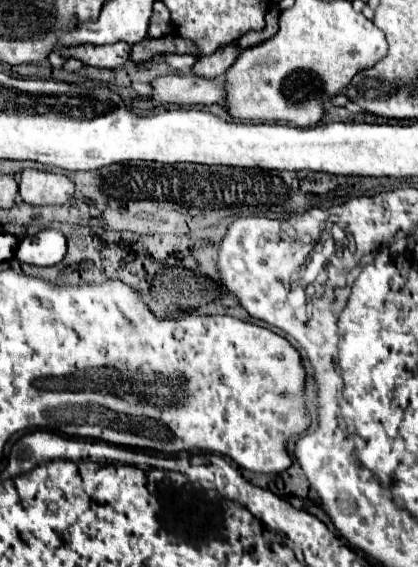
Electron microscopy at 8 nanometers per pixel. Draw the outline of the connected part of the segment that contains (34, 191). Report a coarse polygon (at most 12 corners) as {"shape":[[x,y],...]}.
{"shape":[[22,171],[20,197],[64,205],[74,183],[62,173]]}

